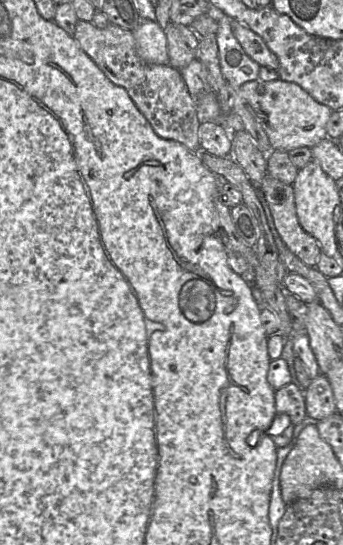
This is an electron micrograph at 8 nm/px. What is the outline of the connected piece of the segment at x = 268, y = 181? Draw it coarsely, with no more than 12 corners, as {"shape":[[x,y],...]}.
{"shape":[[267,174],[261,192],[285,246],[316,267],[322,251],[299,223],[293,186]]}

